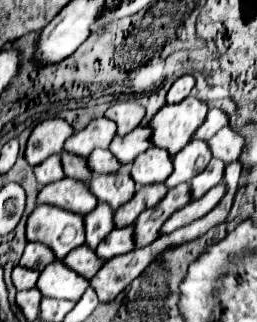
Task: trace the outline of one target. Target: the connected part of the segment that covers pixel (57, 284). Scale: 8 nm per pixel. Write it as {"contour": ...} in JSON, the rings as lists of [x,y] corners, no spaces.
{"contour":[[[58,260],[54,264],[48,264],[40,272],[40,278],[36,284],[42,296],[58,298],[58,300],[72,300],[72,302],[78,302],[88,286],[90,286],[88,280],[80,280],[76,272],[72,272],[66,264]]]}

